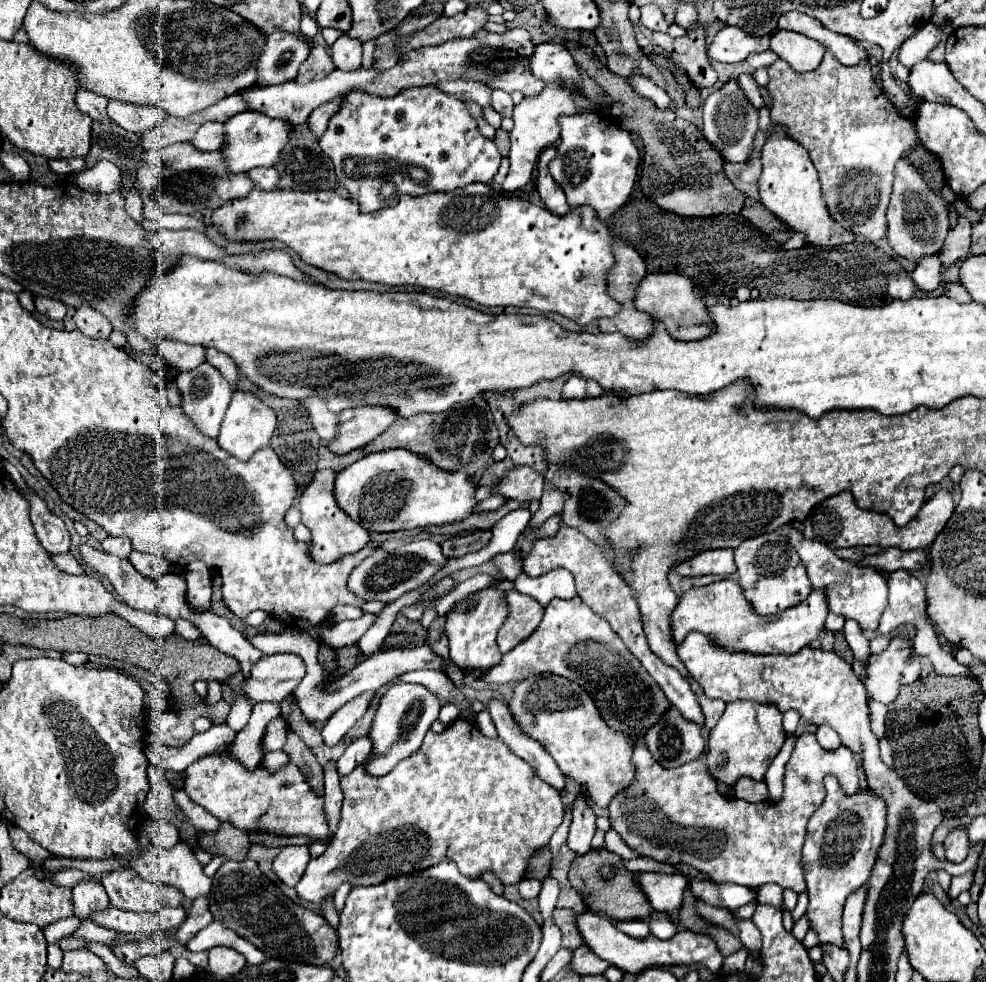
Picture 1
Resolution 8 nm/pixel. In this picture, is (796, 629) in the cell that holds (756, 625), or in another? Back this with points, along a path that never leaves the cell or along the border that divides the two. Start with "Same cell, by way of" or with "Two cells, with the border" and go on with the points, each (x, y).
Same cell, by way of (776, 628)

